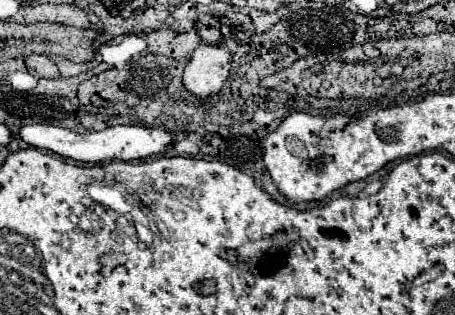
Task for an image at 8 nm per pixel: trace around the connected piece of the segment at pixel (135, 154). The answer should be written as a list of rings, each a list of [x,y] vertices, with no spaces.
[[[32,124],[24,126],[20,130],[20,136],[26,144],[36,146],[40,150],[50,150],[54,154],[60,154],[64,158],[76,160],[76,162],[104,162],[104,160],[140,160],[148,158],[160,152],[166,152],[172,144],[172,136],[162,130],[162,128],[148,128],[148,126],[110,126],[100,132],[88,132],[88,134],[78,134],[60,126],[50,126],[50,124]]]

